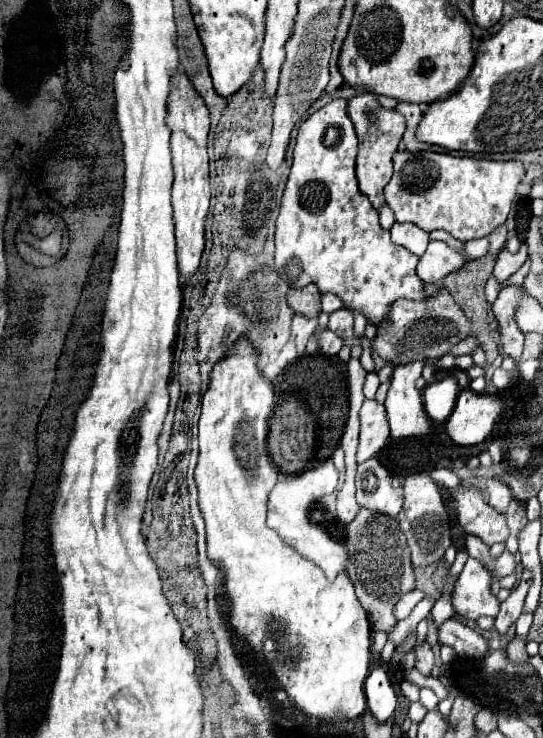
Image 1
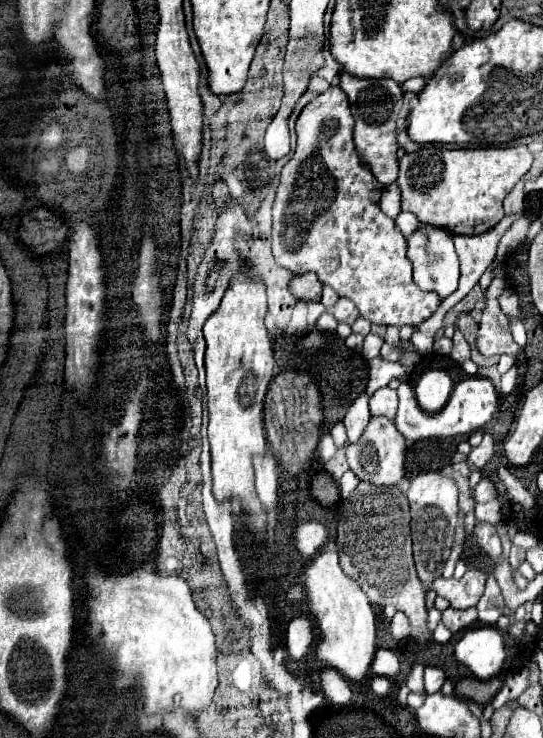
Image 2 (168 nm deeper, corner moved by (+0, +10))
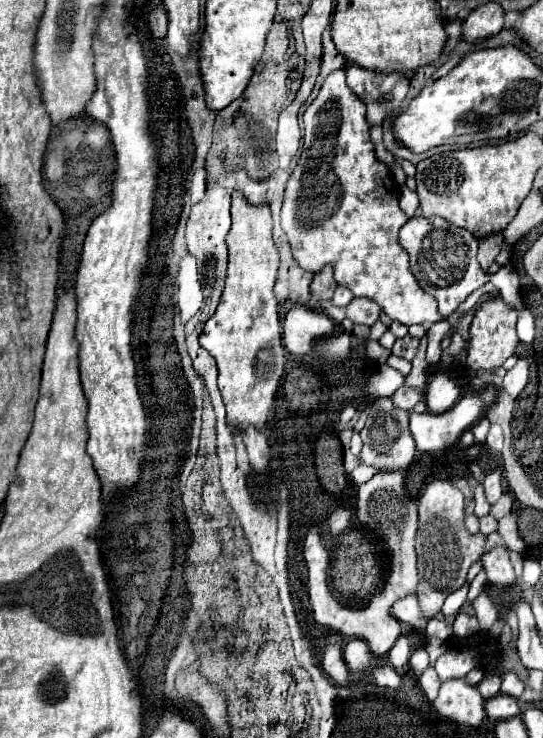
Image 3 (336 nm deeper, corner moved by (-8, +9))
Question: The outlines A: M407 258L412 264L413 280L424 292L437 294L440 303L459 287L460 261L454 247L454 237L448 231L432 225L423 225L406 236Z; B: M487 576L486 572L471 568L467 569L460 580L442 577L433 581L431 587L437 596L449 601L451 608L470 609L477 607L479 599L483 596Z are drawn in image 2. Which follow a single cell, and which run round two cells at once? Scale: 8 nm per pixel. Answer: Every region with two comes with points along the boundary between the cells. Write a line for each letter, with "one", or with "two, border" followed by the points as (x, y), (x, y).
A: one
B: one

